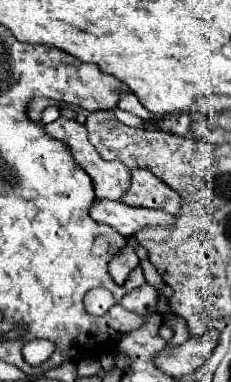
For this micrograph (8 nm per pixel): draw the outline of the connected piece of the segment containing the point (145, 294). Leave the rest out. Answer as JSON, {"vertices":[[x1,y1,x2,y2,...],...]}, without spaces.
{"vertices":[[146,283,146,285,142,285,142,287,130,291,130,293,120,301,120,305,122,305,124,309,128,309,128,311,140,315,140,317,144,317,144,315,148,315,150,311,156,309,156,299,158,299,158,291,156,291,152,285]]}

